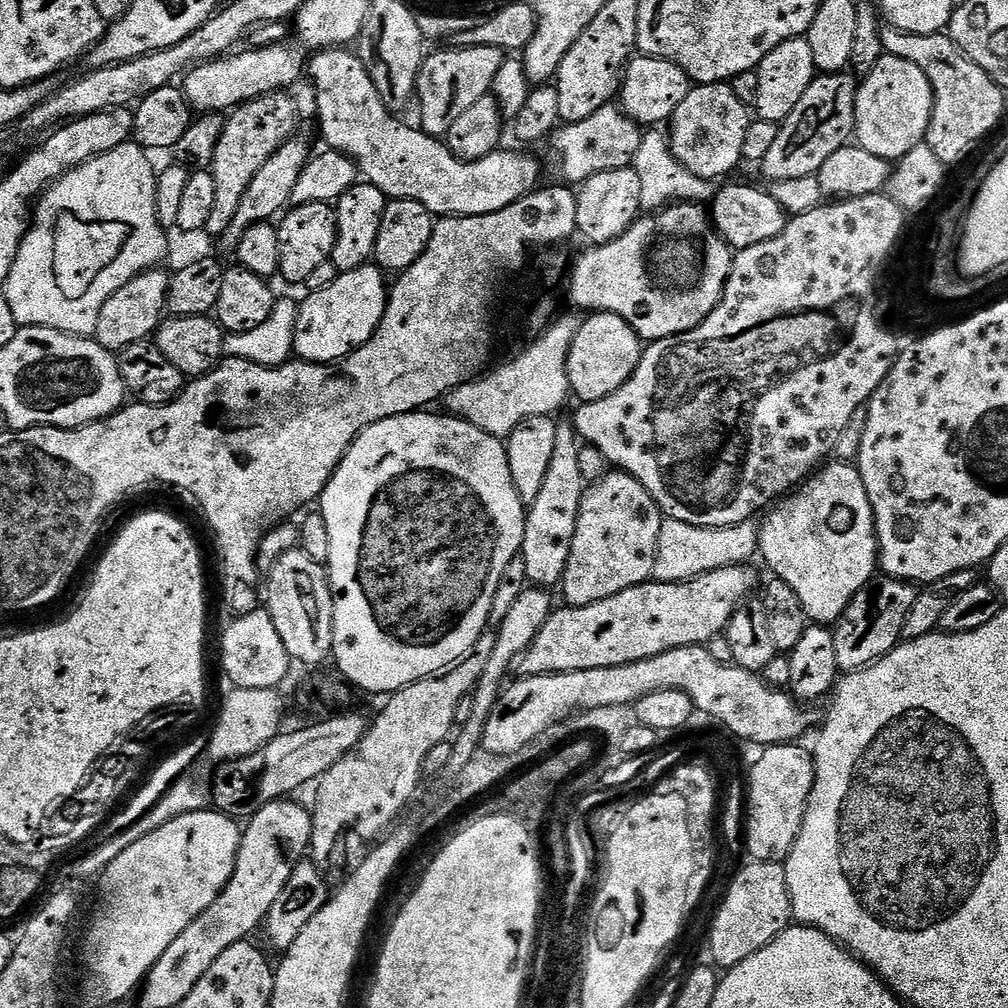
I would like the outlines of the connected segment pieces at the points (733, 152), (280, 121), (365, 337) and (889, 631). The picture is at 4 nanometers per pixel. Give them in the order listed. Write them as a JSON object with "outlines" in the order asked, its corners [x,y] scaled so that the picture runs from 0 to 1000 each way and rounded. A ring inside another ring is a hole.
{"outlines":[[[[725,82],[696,83],[684,89],[681,101],[669,109],[665,120],[667,128],[662,128],[661,134],[669,157],[673,157],[685,173],[710,181],[713,175],[736,163],[736,141],[740,139],[743,122],[743,104],[732,101],[732,93],[728,93]]],[[[282,93],[258,95],[238,104],[226,116],[228,116],[227,119],[223,118],[218,128],[218,141],[212,149],[208,168],[214,182],[212,185],[212,205],[208,207],[208,217],[204,220],[202,230],[205,233],[210,233],[210,236],[217,236],[224,228],[224,224],[228,224],[228,220],[232,220],[232,212],[240,200],[240,192],[244,192],[244,185],[248,185],[248,181],[252,181],[252,173],[256,173],[256,169],[260,169],[260,165],[264,165],[266,158],[293,132],[290,130],[293,129],[294,122],[296,122],[293,107],[287,96]]],[[[366,260],[358,266],[336,271],[323,288],[306,290],[294,308],[294,322],[290,328],[293,352],[307,361],[331,361],[367,339],[385,303],[387,282],[381,277],[382,271]]],[[[874,570],[865,574],[855,585],[851,585],[851,589],[847,589],[843,601],[839,601],[825,623],[827,653],[834,668],[850,667],[860,659],[875,654],[894,638],[898,630],[897,622],[901,619],[901,610],[909,599],[909,587],[911,591],[910,580],[904,575],[889,575],[886,571]]]]}

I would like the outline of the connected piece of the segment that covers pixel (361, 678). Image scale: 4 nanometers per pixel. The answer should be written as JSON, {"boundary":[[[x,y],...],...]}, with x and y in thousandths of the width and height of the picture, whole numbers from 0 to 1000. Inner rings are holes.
{"boundary":[[[429,407],[405,409],[402,413],[388,413],[359,427],[357,434],[345,443],[345,448],[315,497],[315,507],[323,514],[323,530],[327,530],[323,566],[331,605],[329,651],[350,684],[353,682],[361,687],[381,687],[380,688],[396,687],[398,683],[421,675],[424,671],[434,670],[460,654],[485,622],[486,601],[490,597],[498,565],[502,565],[506,554],[516,550],[522,501],[514,494],[514,486],[510,486],[510,478],[506,474],[501,438],[474,427],[474,423],[455,417],[450,412],[439,412],[432,413]]]}

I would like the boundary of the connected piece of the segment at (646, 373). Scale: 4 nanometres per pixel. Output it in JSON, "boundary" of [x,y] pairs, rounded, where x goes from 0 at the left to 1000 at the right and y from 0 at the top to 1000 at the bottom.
{"boundary":[[[655,337],[646,338],[636,348],[633,363],[620,381],[613,383],[613,387],[609,387],[609,391],[601,391],[601,395],[593,395],[593,399],[576,400],[575,406],[572,407],[571,414],[569,414],[571,432],[575,434],[576,438],[584,444],[593,445],[603,455],[604,461],[608,465],[633,474],[633,478],[637,478],[637,482],[641,482],[641,486],[646,492],[655,488],[655,478],[651,478],[653,476],[651,462],[649,462],[649,456],[645,454],[645,450],[641,446],[637,446],[641,431],[637,431],[633,437],[633,433],[629,431],[627,425],[631,421],[631,413],[637,419],[643,411],[641,409],[643,393],[647,389],[651,365],[655,359],[655,349],[657,349],[655,345],[657,345]]]}

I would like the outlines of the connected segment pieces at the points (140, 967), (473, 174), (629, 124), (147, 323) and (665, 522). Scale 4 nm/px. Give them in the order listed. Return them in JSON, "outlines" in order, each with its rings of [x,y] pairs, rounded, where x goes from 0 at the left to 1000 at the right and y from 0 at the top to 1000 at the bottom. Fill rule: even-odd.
{"outlines":[[[[203,804],[186,806],[149,827],[137,831],[97,870],[99,894],[91,909],[91,918],[83,929],[83,984],[91,996],[115,996],[140,979],[148,962],[161,950],[165,938],[185,923],[216,891],[218,884],[228,875],[238,842],[240,821],[231,811],[221,806]]],[[[340,47],[324,48],[321,51],[314,51],[309,57],[308,63],[304,67],[305,74],[308,76],[308,82],[313,89],[314,109],[313,118],[317,119],[317,135],[322,139],[324,146],[328,150],[337,152],[338,155],[344,155],[350,163],[353,164],[356,174],[362,180],[371,185],[375,185],[375,188],[379,188],[382,194],[390,198],[410,198],[411,200],[419,200],[419,204],[423,204],[423,208],[429,210],[430,215],[438,214],[477,214],[478,212],[490,212],[494,208],[498,208],[502,204],[506,204],[510,200],[514,200],[520,194],[525,194],[531,190],[536,179],[536,167],[523,155],[520,151],[500,151],[501,149],[493,149],[487,151],[482,157],[474,157],[473,159],[455,159],[449,151],[444,148],[443,142],[439,138],[424,135],[416,126],[404,127],[401,123],[396,123],[394,116],[386,112],[385,108],[379,101],[379,97],[372,88],[371,81],[368,79],[367,73],[360,65],[354,53],[349,50],[342,50]]],[[[606,102],[589,109],[589,113],[585,113],[585,117],[577,117],[577,121],[560,123],[547,136],[547,143],[556,158],[556,171],[564,179],[561,180],[574,185],[589,177],[589,173],[626,167],[629,153],[633,153],[633,145],[637,145],[637,127],[619,112],[618,107]]],[[[148,268],[140,274],[134,274],[101,304],[93,335],[106,349],[118,351],[121,346],[133,339],[147,337],[158,325],[160,317],[164,316],[169,274],[166,269],[159,269]]],[[[659,514],[655,517],[653,546],[649,554],[647,569],[657,579],[687,575],[689,571],[695,571],[713,563],[723,563],[729,560],[741,561],[745,557],[742,555],[746,551],[748,553],[751,551],[753,543],[754,525],[749,515],[728,522],[697,524]]]]}

